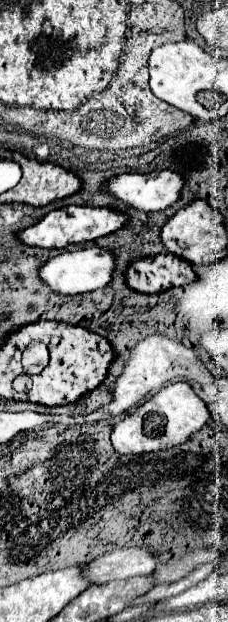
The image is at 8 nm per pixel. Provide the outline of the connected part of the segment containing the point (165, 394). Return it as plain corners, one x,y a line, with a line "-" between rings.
180,381
162,387
152,399
140,405
132,415
126,415
120,423
114,425
112,445
120,455
140,455
140,453
158,453
176,445
186,443
194,433
198,433
210,419
208,405
194,393
194,389

